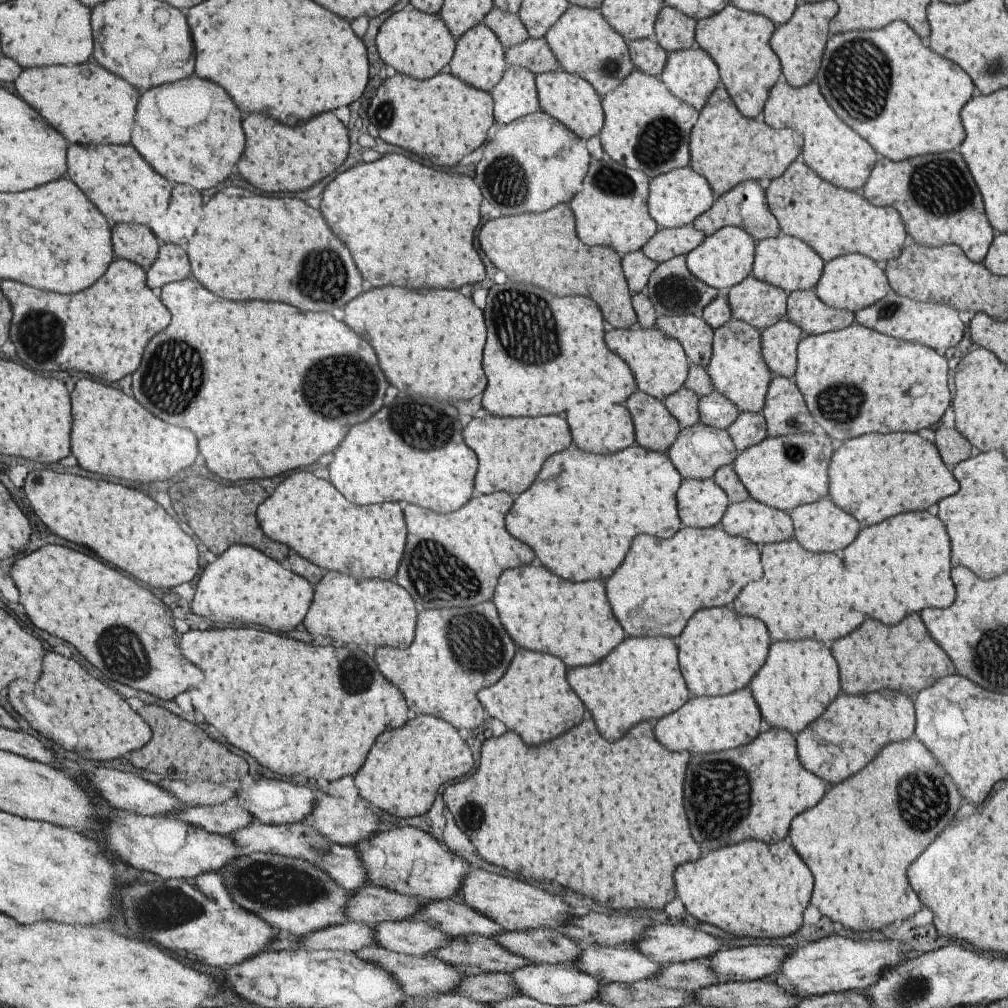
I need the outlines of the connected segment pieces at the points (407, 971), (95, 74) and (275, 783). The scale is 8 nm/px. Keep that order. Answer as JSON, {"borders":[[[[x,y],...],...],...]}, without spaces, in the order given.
{"borders":[[[[380,945],[368,946],[357,951],[355,955],[360,956],[364,961],[370,961],[376,965],[384,967],[389,973],[394,974],[403,986],[405,994],[408,997],[424,999],[425,997],[436,997],[440,994],[447,994],[460,985],[466,974],[460,973],[455,967],[444,963],[432,954],[415,956],[404,955],[397,951],[385,950]]],[[[96,62],[31,67],[14,80],[19,96],[62,133],[68,143],[128,145],[133,134],[142,91]]],[[[256,780],[253,784],[242,785],[237,791],[240,805],[247,809],[257,821],[264,825],[290,825],[300,823],[313,814],[320,790],[314,784],[298,786],[288,780]]]]}

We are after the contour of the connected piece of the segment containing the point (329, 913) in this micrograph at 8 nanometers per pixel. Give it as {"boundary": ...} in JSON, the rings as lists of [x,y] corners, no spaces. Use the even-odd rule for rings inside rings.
{"boundary":[[[258,852],[251,853],[250,855],[240,855],[238,859],[235,859],[230,865],[227,865],[224,869],[220,870],[222,877],[227,885],[228,893],[231,894],[233,899],[238,905],[242,905],[244,909],[249,912],[255,913],[258,917],[262,917],[264,921],[270,923],[276,930],[286,930],[297,937],[304,937],[309,933],[316,933],[323,929],[332,927],[333,925],[342,925],[350,921],[347,918],[347,912],[349,901],[353,898],[354,892],[346,891],[342,886],[339,886],[320,866],[316,866],[313,863],[301,860],[292,859],[291,857],[284,857],[279,855],[272,855],[269,853]]]}

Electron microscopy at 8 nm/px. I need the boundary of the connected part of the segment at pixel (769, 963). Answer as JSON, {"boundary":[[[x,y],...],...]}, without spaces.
{"boundary":[[[744,946],[721,949],[710,960],[718,981],[752,981],[772,978],[794,949],[780,946]]]}

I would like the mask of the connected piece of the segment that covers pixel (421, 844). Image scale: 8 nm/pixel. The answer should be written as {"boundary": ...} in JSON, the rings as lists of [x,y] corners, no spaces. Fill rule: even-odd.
{"boundary":[[[414,826],[379,831],[356,847],[367,869],[368,882],[426,902],[455,899],[471,869],[458,853],[446,850],[438,840]]]}

